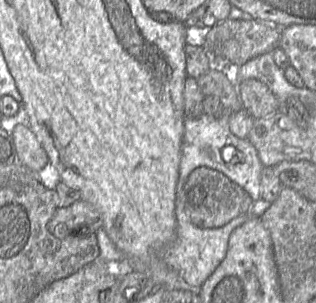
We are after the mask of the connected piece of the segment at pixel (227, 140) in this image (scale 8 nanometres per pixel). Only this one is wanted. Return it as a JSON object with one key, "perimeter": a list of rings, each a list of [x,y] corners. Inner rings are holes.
{"perimeter":[[[223,109],[222,115],[218,118],[204,112],[197,118],[185,118],[179,179],[176,189],[176,198],[179,198],[183,204],[183,187],[190,173],[198,167],[208,167],[220,171],[243,188],[253,201],[261,199],[261,172],[264,165],[252,143],[248,139],[238,138],[230,131],[229,117],[231,113],[231,111]]]}

